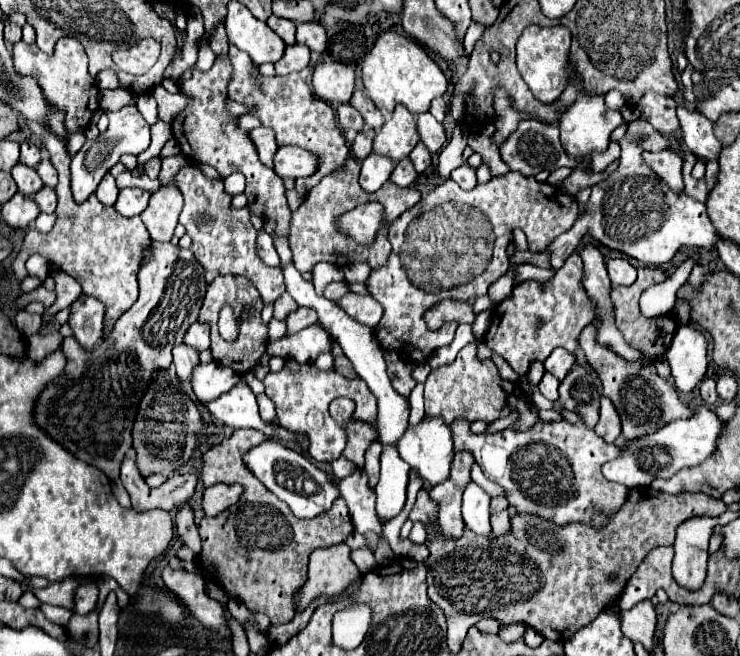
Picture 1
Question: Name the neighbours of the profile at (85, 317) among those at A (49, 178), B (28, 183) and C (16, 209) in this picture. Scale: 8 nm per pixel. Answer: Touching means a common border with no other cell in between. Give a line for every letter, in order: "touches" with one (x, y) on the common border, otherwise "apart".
A: apart
B: apart
C: apart

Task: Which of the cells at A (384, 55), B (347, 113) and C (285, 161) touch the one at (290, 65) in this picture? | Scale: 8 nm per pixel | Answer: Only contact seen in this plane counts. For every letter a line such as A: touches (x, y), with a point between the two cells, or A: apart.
A: apart
B: apart
C: apart

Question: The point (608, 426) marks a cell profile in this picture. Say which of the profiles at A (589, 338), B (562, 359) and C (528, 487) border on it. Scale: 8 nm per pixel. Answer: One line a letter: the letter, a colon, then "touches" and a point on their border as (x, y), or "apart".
A: touches (616, 412)
B: apart
C: touches (603, 437)

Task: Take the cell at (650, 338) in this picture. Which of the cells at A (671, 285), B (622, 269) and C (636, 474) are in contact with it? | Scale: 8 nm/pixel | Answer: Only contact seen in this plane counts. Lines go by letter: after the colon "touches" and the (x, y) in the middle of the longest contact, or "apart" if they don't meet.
A: touches (640, 298)
B: touches (626, 284)
C: apart

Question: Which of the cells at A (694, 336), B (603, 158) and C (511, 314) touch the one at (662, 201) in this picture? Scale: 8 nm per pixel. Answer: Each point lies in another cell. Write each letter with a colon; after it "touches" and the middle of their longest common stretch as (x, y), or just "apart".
A: apart
B: touches (620, 150)
C: touches (564, 261)

